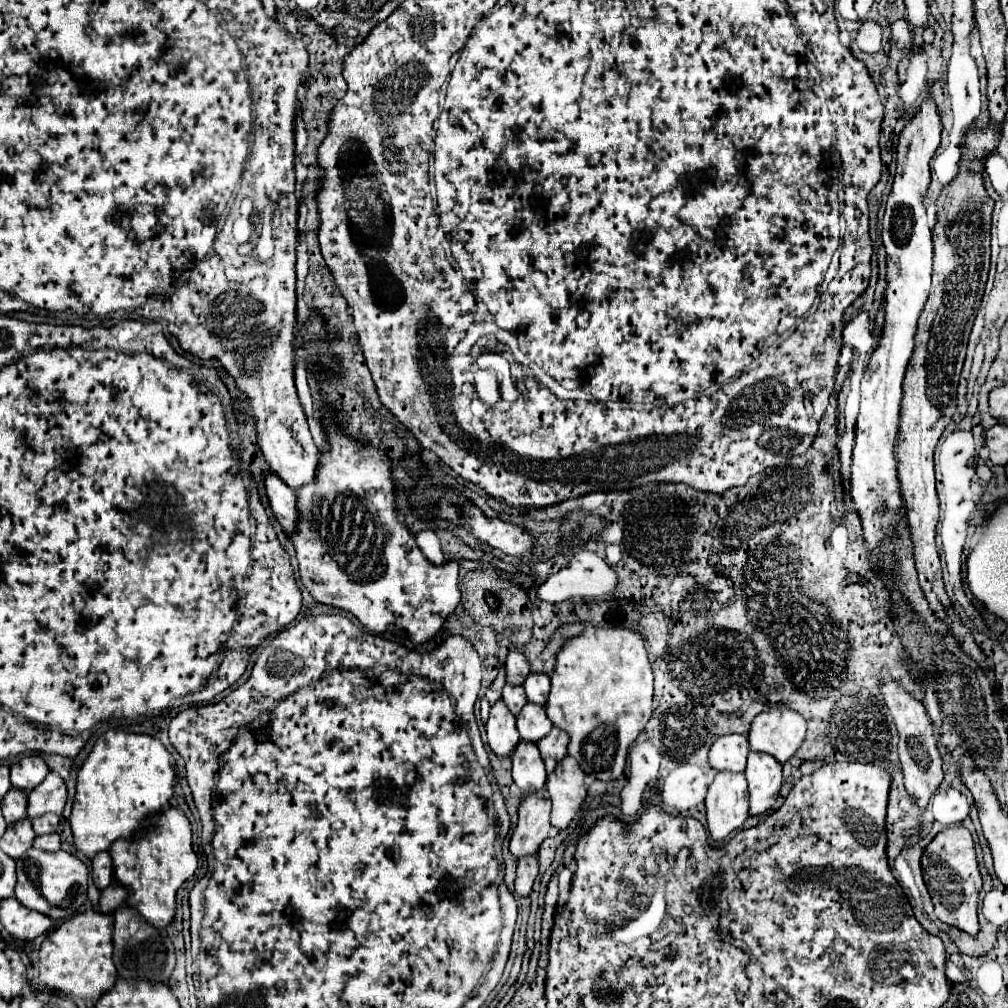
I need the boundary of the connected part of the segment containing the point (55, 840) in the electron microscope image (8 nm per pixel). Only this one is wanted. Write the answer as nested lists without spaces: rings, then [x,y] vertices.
[[[58,834],[36,836],[36,840],[34,840],[34,848],[38,848],[38,850],[46,850],[46,852],[58,852],[58,848],[60,848],[60,838],[58,838]]]

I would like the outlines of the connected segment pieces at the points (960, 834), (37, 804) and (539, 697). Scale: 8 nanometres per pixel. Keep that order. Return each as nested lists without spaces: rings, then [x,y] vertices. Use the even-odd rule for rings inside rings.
[[[950,826],[942,830],[922,852],[922,872],[938,920],[954,928],[960,928],[968,934],[976,934],[978,932],[976,906],[978,906],[978,892],[982,888],[982,878],[970,832],[964,826]]]
[[[50,772],[42,784],[38,784],[30,794],[28,794],[28,816],[38,818],[44,814],[58,814],[62,816],[62,810],[66,806],[68,790],[64,780]]]
[[[536,672],[528,674],[528,678],[524,682],[524,690],[526,690],[528,702],[544,706],[548,692],[550,692],[550,678],[546,674],[536,674]]]

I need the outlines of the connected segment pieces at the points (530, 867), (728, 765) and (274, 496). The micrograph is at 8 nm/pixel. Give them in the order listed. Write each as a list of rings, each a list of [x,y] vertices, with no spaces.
[[[528,856],[528,858],[518,860],[518,870],[516,870],[514,888],[516,888],[516,894],[518,894],[520,898],[530,896],[532,884],[534,884],[534,880],[536,880],[536,874],[538,874],[538,858],[536,858],[536,856]]]
[[[728,734],[720,736],[710,752],[708,752],[708,762],[714,770],[718,772],[744,772],[746,768],[746,756],[748,756],[748,738],[744,734]]]
[[[270,474],[266,478],[266,494],[274,518],[280,522],[282,530],[290,534],[290,530],[298,526],[298,498],[294,490],[290,490],[276,474]]]

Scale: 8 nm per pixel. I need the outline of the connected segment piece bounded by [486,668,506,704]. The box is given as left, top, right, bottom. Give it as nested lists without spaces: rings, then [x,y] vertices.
[[[502,668],[502,670],[498,672],[496,680],[492,682],[492,686],[490,686],[490,688],[488,688],[488,692],[486,692],[486,698],[488,698],[488,702],[490,702],[490,704],[496,704],[496,702],[500,700],[504,684],[506,684],[506,674],[504,674],[504,668]]]

